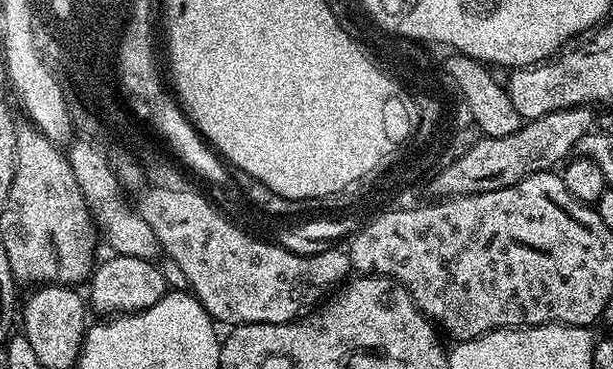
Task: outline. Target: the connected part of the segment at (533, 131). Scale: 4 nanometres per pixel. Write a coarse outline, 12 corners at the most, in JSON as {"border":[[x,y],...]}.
{"border":[[583,106],[482,136],[433,195],[500,190],[557,169],[595,124]]}

